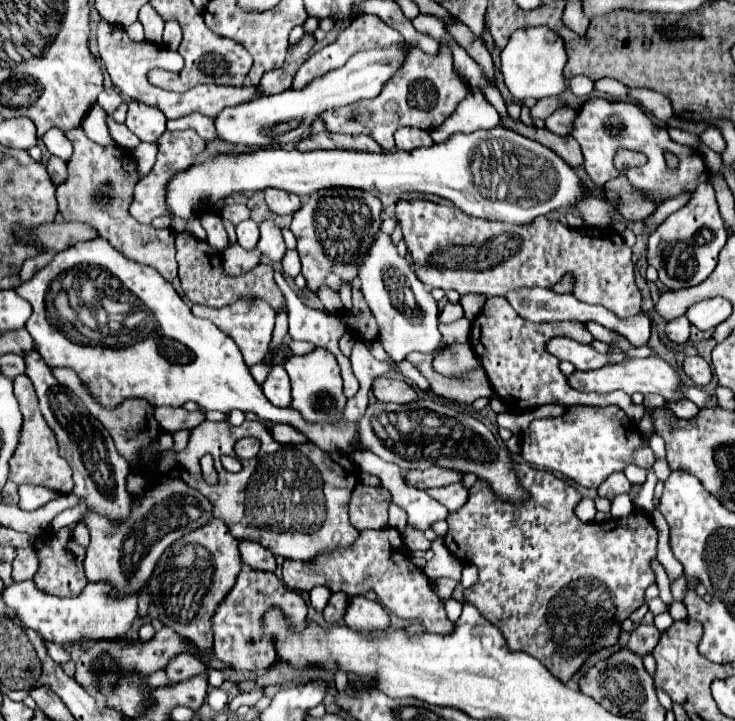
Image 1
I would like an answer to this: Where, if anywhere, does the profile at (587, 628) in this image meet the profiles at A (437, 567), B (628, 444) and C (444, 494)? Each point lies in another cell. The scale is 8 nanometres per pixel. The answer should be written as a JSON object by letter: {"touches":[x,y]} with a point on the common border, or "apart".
{"A":{"touches":[450,551]},"B":{"touches":[539,468]},"C":{"touches":[461,506]}}

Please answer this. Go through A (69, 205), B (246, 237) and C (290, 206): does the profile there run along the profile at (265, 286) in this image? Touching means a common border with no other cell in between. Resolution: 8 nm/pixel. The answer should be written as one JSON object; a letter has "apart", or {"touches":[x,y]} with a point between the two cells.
{"A":{"touches":[175,255]},"B":"apart","C":"apart"}

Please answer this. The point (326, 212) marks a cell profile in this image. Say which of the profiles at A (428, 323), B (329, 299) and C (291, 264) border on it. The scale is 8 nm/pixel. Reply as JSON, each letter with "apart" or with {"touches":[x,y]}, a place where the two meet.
{"A":{"touches":[365,256]},"B":{"touches":[327,286]},"C":{"touches":[299,260]}}

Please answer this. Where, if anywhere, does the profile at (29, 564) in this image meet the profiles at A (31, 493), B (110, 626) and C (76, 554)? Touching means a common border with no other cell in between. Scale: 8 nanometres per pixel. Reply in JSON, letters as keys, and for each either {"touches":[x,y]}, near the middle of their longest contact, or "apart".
{"A":"apart","B":{"touches":[22,581]},"C":{"touches":[37,564]}}

